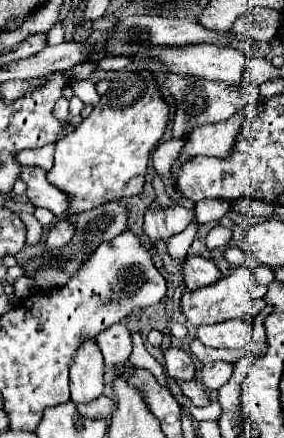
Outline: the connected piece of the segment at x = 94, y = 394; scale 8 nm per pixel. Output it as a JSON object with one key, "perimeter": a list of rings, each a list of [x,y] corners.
{"perimeter":[[[96,341],[80,345],[70,365],[70,395],[76,405],[98,399],[104,389],[104,361]]]}

